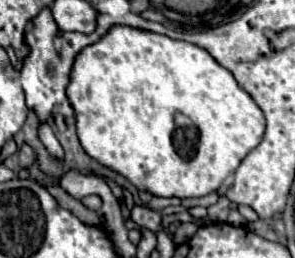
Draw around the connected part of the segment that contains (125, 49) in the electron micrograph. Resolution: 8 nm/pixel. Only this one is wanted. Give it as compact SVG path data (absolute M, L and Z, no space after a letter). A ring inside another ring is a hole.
M112 25L100 41L76 55L66 95L76 113L78 137L84 151L124 175L138 189L160 197L186 199L218 191L264 133L262 109L206 49L130 25ZM178 111L192 121L194 129L176 127L174 113Z

